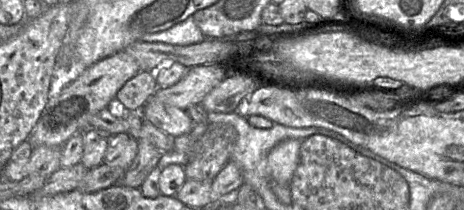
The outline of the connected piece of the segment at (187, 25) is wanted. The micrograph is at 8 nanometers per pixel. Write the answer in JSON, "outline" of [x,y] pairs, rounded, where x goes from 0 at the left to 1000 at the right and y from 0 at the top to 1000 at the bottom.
{"outline":[[[416,76],[371,124],[364,138],[338,157],[323,157],[302,181],[308,200],[330,205],[349,200],[371,214],[414,214],[433,205],[446,176],[420,110]]]}

